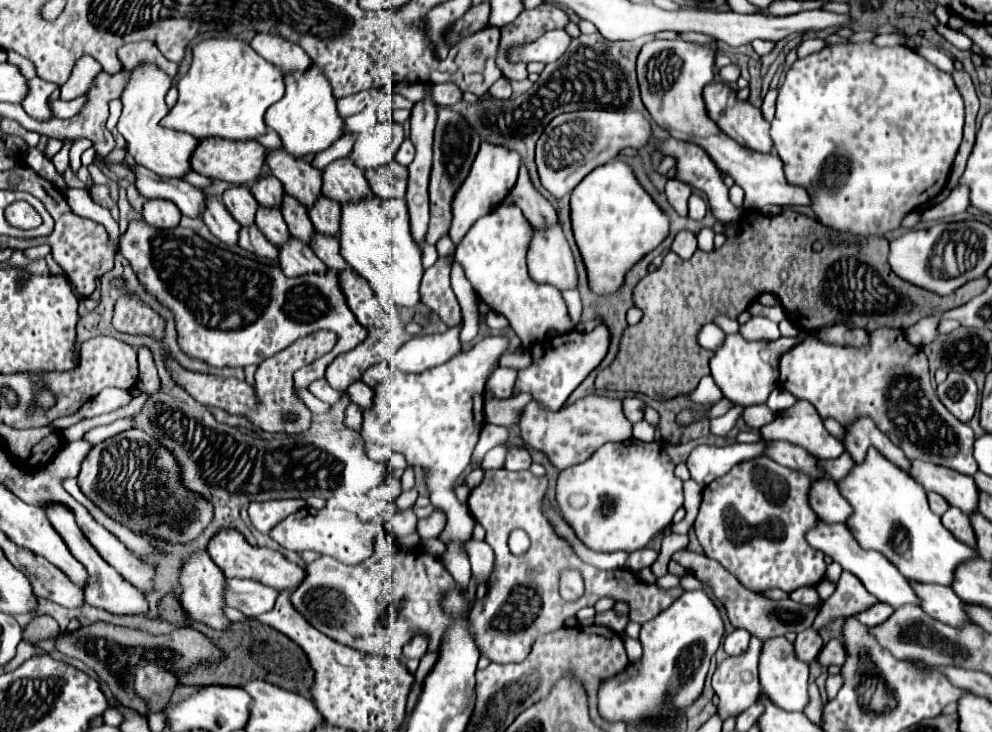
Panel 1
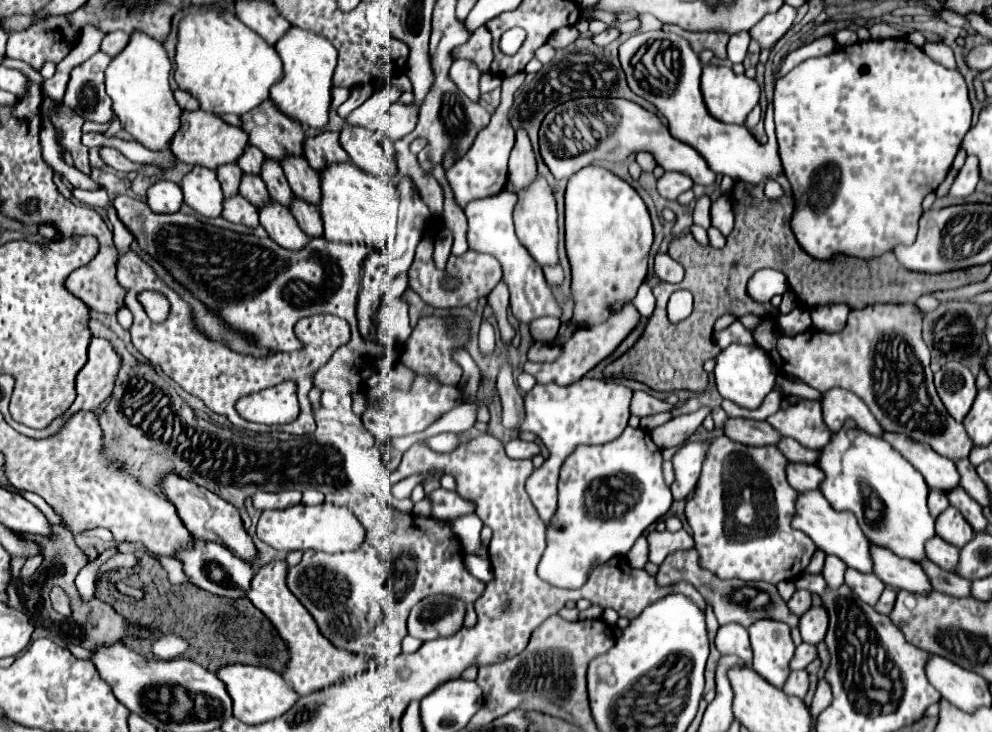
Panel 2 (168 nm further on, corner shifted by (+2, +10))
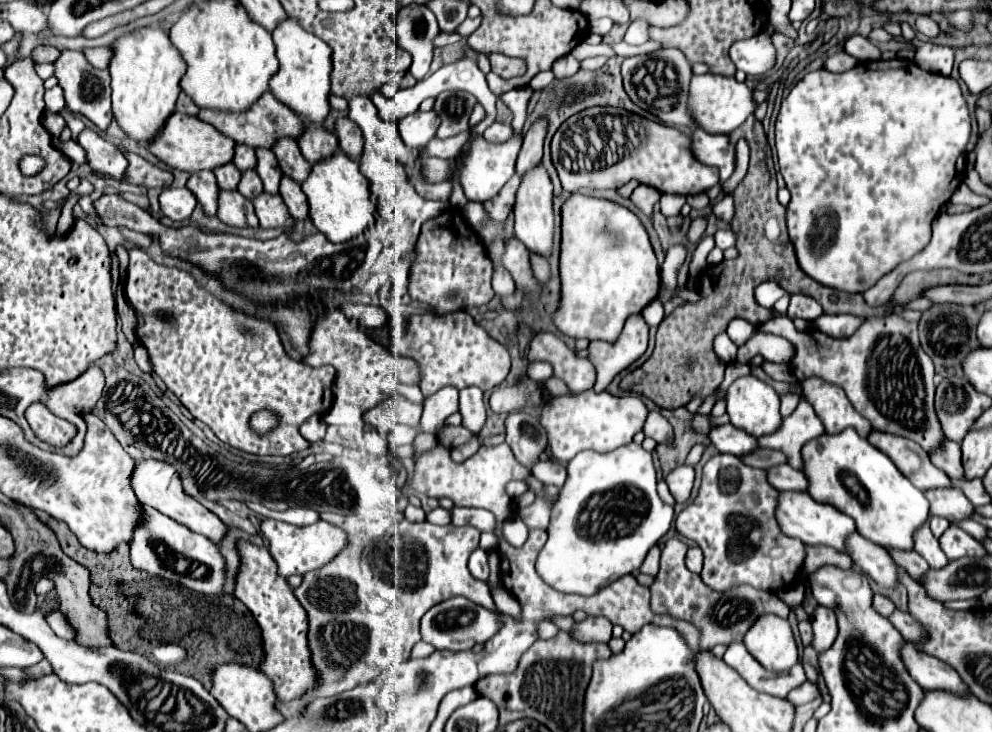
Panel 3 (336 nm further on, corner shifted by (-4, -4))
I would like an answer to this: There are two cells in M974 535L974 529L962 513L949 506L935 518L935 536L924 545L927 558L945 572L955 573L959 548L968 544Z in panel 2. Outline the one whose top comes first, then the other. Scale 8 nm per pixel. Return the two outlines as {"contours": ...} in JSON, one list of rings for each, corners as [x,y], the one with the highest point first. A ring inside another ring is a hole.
{"contours":[[[[949,506],[935,518],[935,535],[960,548],[972,540],[975,531],[958,509]]],[[[935,535],[931,540],[927,540],[924,545],[929,561],[933,561],[944,569],[945,572],[955,573],[956,562],[958,562],[959,548],[944,541]]]]}

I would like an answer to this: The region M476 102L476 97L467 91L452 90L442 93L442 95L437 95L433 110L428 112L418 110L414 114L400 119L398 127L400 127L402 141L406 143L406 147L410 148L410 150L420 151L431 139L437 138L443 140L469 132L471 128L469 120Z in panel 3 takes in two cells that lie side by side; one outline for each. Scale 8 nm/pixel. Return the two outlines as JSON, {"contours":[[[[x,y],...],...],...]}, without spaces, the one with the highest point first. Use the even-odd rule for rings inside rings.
{"contours":[[[[452,90],[437,95],[433,105],[439,118],[435,138],[443,140],[469,132],[469,120],[476,102],[476,97],[467,91]]],[[[434,110],[428,112],[416,111],[414,114],[400,119],[400,135],[406,147],[420,151],[431,139],[435,139],[435,132],[439,126],[438,114]]]]}

